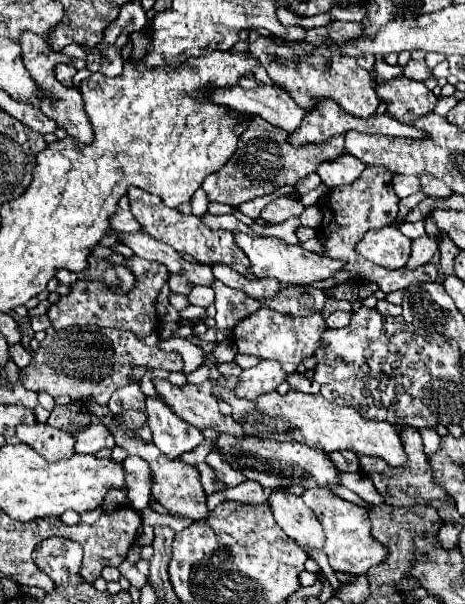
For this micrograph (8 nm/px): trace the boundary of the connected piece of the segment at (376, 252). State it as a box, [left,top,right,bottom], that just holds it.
[358,225,412,269]

